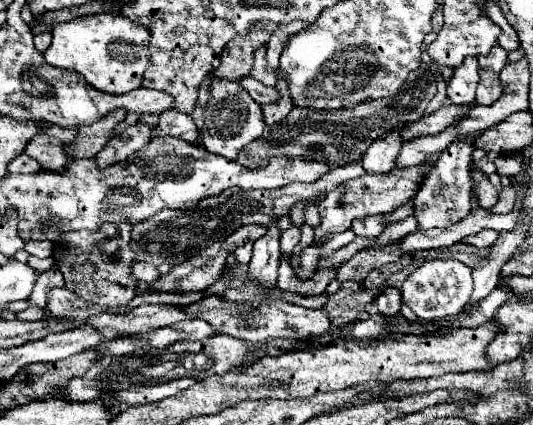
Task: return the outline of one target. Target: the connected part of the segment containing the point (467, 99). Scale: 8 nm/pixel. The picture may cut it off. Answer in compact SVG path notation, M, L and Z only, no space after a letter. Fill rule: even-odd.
M466 58L452 74L446 96L452 100L452 104L472 104L474 102L474 92L478 84L478 62L476 58Z

